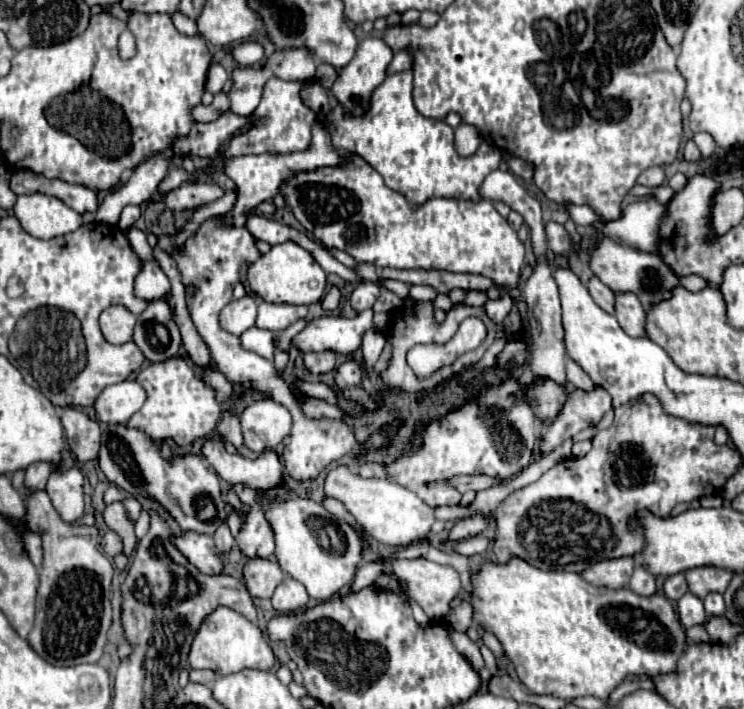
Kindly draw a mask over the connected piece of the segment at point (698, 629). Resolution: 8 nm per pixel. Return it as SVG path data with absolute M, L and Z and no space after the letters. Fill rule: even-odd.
M693 626L686 630L687 643L697 644L697 643L709 643L710 637L708 636L705 628L703 626Z

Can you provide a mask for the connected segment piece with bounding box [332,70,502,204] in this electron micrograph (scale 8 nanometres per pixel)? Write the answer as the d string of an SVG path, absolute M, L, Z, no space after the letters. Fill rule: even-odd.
M412 70L396 72L386 76L386 80L374 90L372 94L372 106L362 118L354 118L342 110L342 106L336 106L332 110L332 142L338 150L356 152L360 158L364 158L386 182L388 188L400 192L406 196L412 204L422 204L428 198L442 196L442 198L468 198L478 200L478 186L492 170L500 164L500 150L488 142L480 146L472 156L460 156L454 148L454 130L444 120L430 120L424 118L412 100Z

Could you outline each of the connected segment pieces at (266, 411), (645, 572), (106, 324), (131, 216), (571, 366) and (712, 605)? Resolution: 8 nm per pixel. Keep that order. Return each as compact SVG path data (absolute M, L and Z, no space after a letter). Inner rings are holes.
M258 400L240 414L244 446L254 452L276 448L292 428L290 412L274 400Z
M636 566L634 576L630 580L630 590L640 596L652 596L656 592L654 574L646 566Z
M110 306L100 314L100 328L110 344L126 344L132 340L136 316L124 306Z
M126 206L126 208L122 210L122 216L120 216L118 226L120 226L122 230L128 230L128 228L132 228L132 224L134 224L140 216L142 216L140 206Z
M568 360L568 364L566 364L566 376L568 376L568 382L574 388L582 388L584 392L590 392L590 388L596 388L596 384L590 380L590 376L574 360Z
M708 594L704 598L704 608L706 608L708 614L714 614L714 616L724 616L726 614L726 606L724 606L722 594Z

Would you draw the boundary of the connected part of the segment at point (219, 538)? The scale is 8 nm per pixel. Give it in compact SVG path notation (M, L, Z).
M224 520L224 522L218 526L218 530L214 532L214 540L216 540L216 546L218 546L218 550L220 550L222 554L228 554L228 552L230 552L232 544L234 544L234 538L232 538L232 534L230 534L230 530L228 530L228 522L226 522L226 520Z

